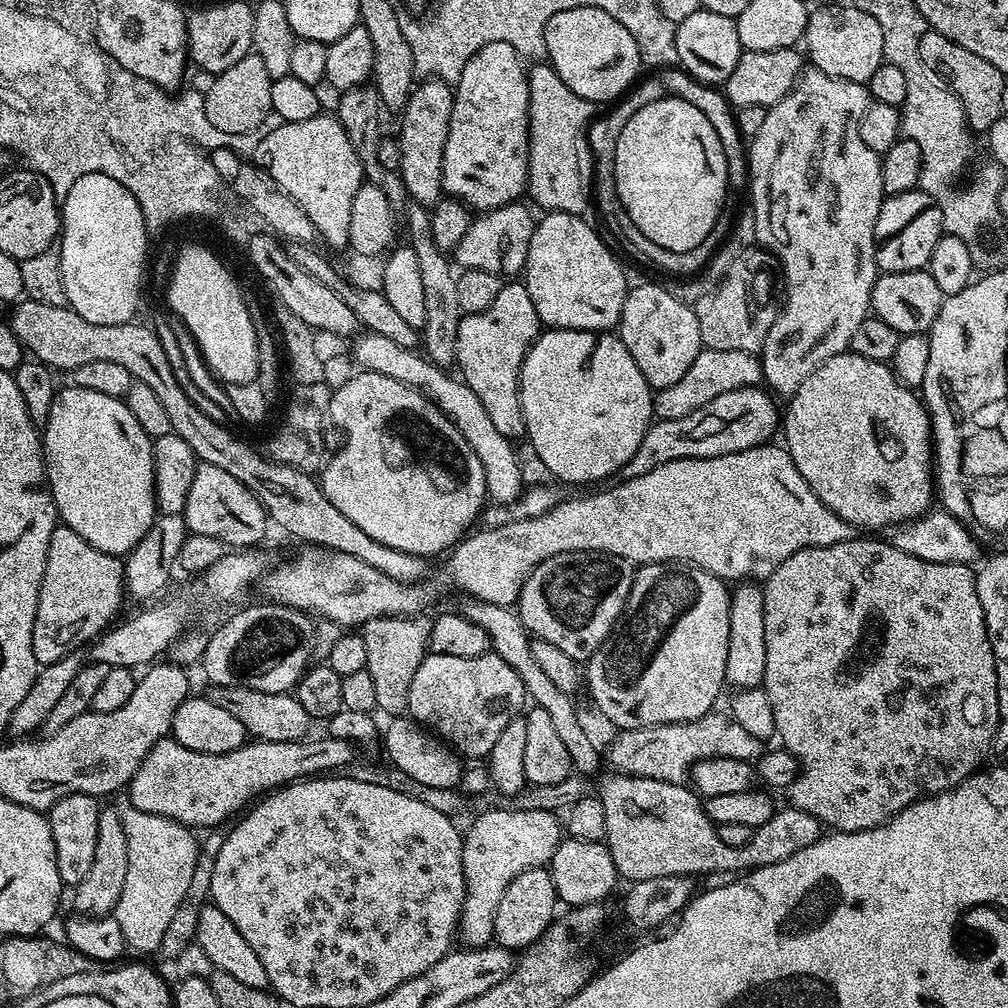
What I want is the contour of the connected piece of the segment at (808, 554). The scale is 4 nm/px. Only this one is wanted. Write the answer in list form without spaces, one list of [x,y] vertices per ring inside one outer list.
[[[857,538],[830,546],[799,548],[763,581],[762,587],[766,614],[766,674],[762,687],[770,698],[770,706],[774,706],[779,743],[800,763],[795,782],[786,789],[791,807],[814,814],[821,825],[837,832],[877,828],[915,800],[937,796],[958,786],[985,763],[983,760],[992,752],[992,739],[1002,717],[998,710],[994,650],[990,646],[982,602],[978,602],[976,573],[969,565],[926,562],[914,558],[914,554],[906,554],[906,550],[898,550],[891,542],[883,544],[880,540]]]

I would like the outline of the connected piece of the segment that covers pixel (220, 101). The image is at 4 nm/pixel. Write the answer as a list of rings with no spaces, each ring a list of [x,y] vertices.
[[[249,54],[234,62],[230,70],[222,70],[211,77],[212,85],[204,92],[204,113],[208,128],[217,128],[224,136],[244,136],[255,128],[265,127],[264,119],[273,115],[270,102],[272,75],[266,71],[262,58]]]

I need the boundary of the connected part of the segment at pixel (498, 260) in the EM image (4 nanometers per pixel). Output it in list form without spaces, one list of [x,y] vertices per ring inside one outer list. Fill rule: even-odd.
[[[513,202],[501,208],[490,208],[481,212],[469,223],[462,242],[458,242],[454,260],[461,269],[486,270],[504,278],[523,273],[526,254],[530,250],[530,238],[536,229],[533,209],[524,202]],[[532,211],[532,212],[531,212]],[[477,219],[477,220],[476,220]]]

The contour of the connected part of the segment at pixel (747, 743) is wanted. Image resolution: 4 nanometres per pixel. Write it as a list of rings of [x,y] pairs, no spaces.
[[[720,710],[707,712],[702,718],[690,722],[678,722],[677,724],[655,724],[649,728],[626,728],[612,740],[612,745],[606,752],[606,760],[616,767],[617,773],[625,776],[641,776],[642,778],[654,778],[671,784],[684,784],[689,779],[692,767],[700,760],[706,758],[734,758],[735,760],[755,761],[761,755],[761,741],[756,740],[754,734],[748,734],[731,715],[720,713]]]

